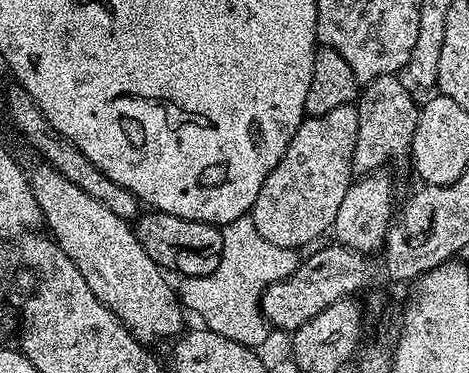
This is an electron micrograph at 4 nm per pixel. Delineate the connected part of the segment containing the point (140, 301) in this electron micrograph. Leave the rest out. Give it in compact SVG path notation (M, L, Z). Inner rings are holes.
M40 166L34 171L30 170L28 176L31 193L35 195L35 201L39 201L44 226L49 226L48 234L59 245L59 249L63 249L63 253L67 253L67 257L75 261L79 273L83 273L83 281L87 281L87 286L91 288L91 293L95 293L95 297L99 297L99 301L103 301L103 305L107 305L107 309L111 309L111 313L115 313L123 326L143 344L154 345L160 339L169 341L180 336L183 331L183 306L177 298L174 284L169 284L165 280L166 272L155 261L151 261L151 257L147 257L147 249L139 245L136 230L131 226L130 220L115 217L115 213L111 213L107 205L99 205L95 197L83 193L79 185L71 185L71 181L67 181L67 177L63 177L63 173L55 168Z

